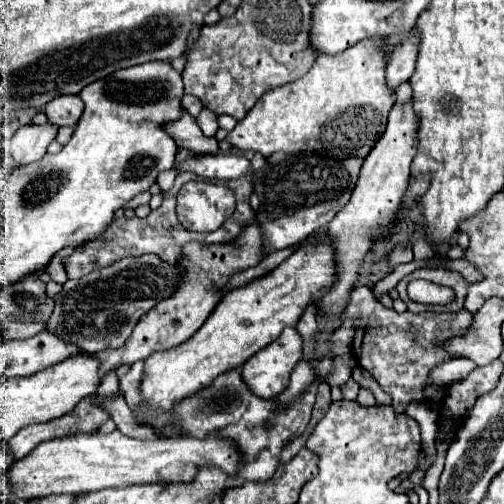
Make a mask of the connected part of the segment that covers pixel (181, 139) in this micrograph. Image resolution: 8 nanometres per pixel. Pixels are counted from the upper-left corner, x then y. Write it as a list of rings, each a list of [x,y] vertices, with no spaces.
[[[182,111],[182,119],[176,123],[166,125],[170,137],[178,143],[180,149],[188,149],[194,155],[204,155],[204,153],[216,153],[218,151],[218,141],[216,137],[206,137],[196,119],[188,115],[188,111]]]

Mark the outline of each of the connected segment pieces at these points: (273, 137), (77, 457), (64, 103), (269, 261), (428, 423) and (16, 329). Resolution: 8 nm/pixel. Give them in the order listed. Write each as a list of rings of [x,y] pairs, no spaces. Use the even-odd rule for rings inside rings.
[[[372,37],[372,39],[360,41],[356,47],[348,47],[346,51],[342,51],[338,55],[318,55],[312,69],[304,77],[300,77],[284,87],[266,91],[258,99],[254,109],[244,117],[244,121],[240,121],[234,127],[234,131],[228,133],[228,141],[236,149],[242,149],[242,151],[254,149],[254,151],[262,153],[264,157],[272,155],[274,151],[296,153],[302,149],[312,149],[320,155],[332,155],[338,159],[346,159],[348,155],[366,157],[368,151],[372,151],[372,147],[384,133],[388,113],[396,101],[394,89],[390,89],[386,85],[388,55],[384,53],[384,45],[386,45],[386,41],[382,37]]]
[[[118,429],[112,433],[74,433],[68,437],[58,437],[52,441],[40,443],[36,451],[30,451],[24,459],[12,463],[10,471],[6,473],[6,481],[10,483],[12,491],[20,499],[38,499],[48,495],[80,495],[90,491],[100,491],[104,487],[120,487],[120,485],[134,485],[134,483],[156,483],[156,481],[182,481],[188,483],[196,475],[196,471],[204,465],[220,467],[226,473],[236,473],[242,467],[242,455],[234,451],[234,445],[220,437],[168,437],[168,439],[154,439],[154,441],[138,441],[132,437],[122,435]]]
[[[64,95],[64,97],[52,99],[52,103],[44,107],[44,111],[52,125],[58,125],[58,127],[76,125],[84,111],[84,103],[78,95]]]
[[[288,247],[288,249],[284,249],[284,251],[274,251],[274,253],[266,255],[260,265],[280,265],[280,263],[282,263],[284,259],[288,259],[292,253],[294,253],[294,247],[292,247],[292,249]]]
[[[428,403],[408,405],[408,415],[418,421],[423,441],[423,453],[431,465],[438,454],[435,445],[436,431],[438,431],[438,411],[428,407]]]
[[[6,321],[2,324],[4,337],[24,340],[33,337],[47,328],[47,321],[39,323],[22,323],[19,321]]]

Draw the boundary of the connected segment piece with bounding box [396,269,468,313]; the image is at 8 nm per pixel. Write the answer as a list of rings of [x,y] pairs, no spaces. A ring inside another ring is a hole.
[[[418,269],[418,271],[406,275],[406,277],[396,285],[396,289],[398,289],[398,293],[400,293],[400,299],[408,305],[408,311],[412,311],[412,313],[422,313],[422,311],[456,313],[456,311],[464,309],[464,299],[466,299],[466,293],[468,293],[466,287],[464,287],[462,275],[456,273],[456,271],[450,271],[450,269]],[[412,279],[428,279],[428,281],[432,281],[432,283],[452,287],[454,293],[456,293],[454,303],[450,303],[450,305],[422,305],[422,303],[410,301],[410,299],[406,297],[406,285],[408,285]]]

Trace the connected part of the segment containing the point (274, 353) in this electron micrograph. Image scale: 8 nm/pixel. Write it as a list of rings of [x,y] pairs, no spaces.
[[[288,327],[280,333],[280,337],[276,341],[272,341],[268,347],[260,349],[256,355],[252,355],[242,365],[242,377],[258,397],[272,399],[272,397],[278,397],[282,391],[288,389],[290,373],[294,371],[294,367],[300,361],[302,361],[302,337],[294,327]]]

